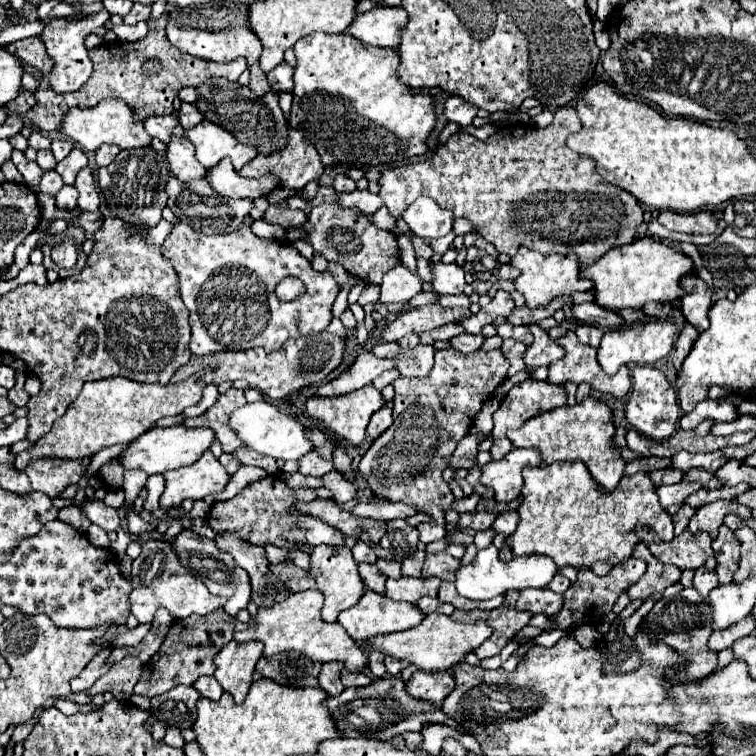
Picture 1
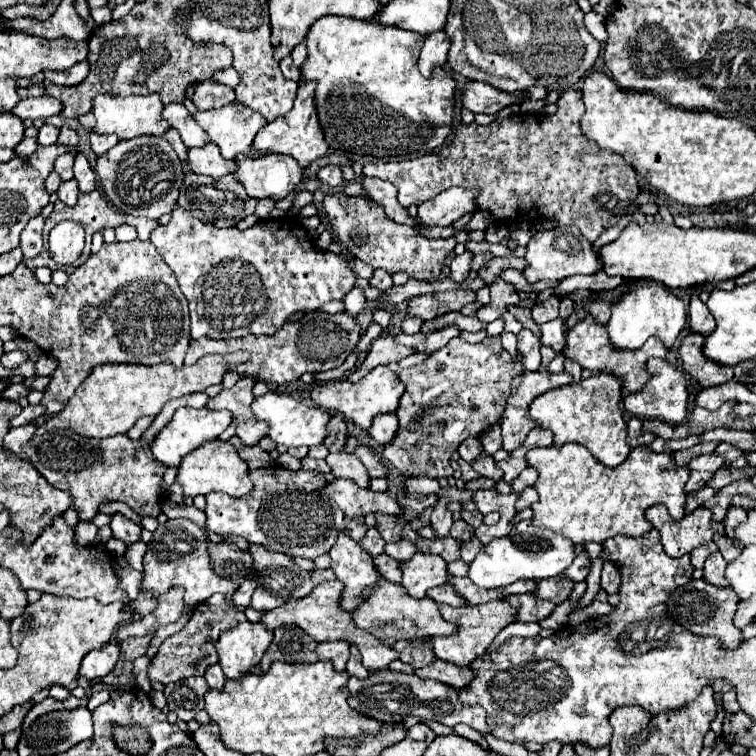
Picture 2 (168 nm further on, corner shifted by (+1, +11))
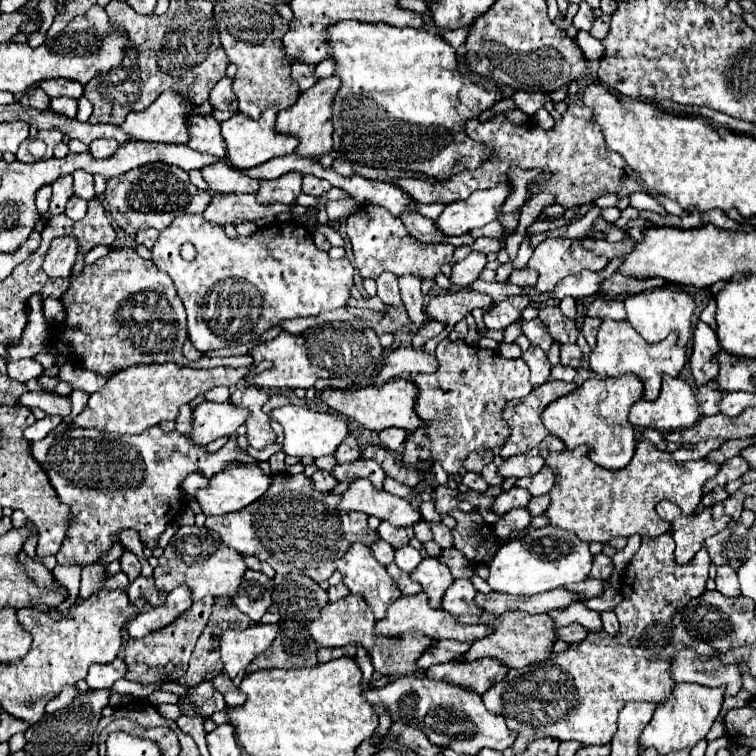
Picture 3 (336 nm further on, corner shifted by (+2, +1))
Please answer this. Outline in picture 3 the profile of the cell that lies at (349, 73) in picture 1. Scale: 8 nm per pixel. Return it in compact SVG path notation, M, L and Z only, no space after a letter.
M346 20L330 24L326 28L326 40L336 64L334 76L340 80L330 116L334 124L334 152L364 166L426 172L438 180L464 168L478 168L488 158L490 150L468 138L464 124L470 118L478 118L502 98L498 86L492 80L474 84L460 74L456 68L456 50L452 50L438 34L420 28L392 28L386 24Z

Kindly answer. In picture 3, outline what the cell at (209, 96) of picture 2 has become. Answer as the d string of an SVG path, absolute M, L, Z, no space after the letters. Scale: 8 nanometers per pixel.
M222 78L210 92L210 104L214 110L228 110L228 112L236 112L238 110L238 102L234 98L232 92L232 80L230 78Z

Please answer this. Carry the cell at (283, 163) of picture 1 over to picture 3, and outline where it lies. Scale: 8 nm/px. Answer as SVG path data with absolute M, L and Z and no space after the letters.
M334 76L318 80L310 90L306 90L306 92L300 94L300 98L296 100L294 106L290 106L288 110L278 112L274 128L280 134L288 134L288 136L296 136L298 138L298 146L294 150L296 156L318 160L320 156L330 154L330 150L332 150L330 106L332 106L332 98L334 98L334 90L336 88L338 88L338 78L334 78Z

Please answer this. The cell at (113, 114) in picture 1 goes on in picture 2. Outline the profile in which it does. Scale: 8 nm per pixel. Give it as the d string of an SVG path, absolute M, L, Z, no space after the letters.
M101 94L95 96L93 102L93 114L97 118L97 126L93 132L97 134L117 134L121 140L129 140L135 136L163 136L171 126L167 120L161 116L163 112L163 102L159 96L149 94L149 96L111 96L111 94Z

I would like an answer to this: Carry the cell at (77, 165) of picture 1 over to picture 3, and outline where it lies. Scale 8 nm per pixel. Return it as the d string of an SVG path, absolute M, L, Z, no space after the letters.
M62 176L62 178L58 178L58 180L52 184L52 188L54 188L54 194L52 194L52 202L50 202L50 210L48 210L48 212L52 212L52 214L62 214L66 202L68 202L70 196L74 194L74 192L72 192L72 176Z

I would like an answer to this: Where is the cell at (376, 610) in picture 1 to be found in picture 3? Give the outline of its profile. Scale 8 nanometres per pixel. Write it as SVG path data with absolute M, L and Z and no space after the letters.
M414 594L414 596L400 596L398 600L390 602L386 618L376 622L376 634L378 636L386 636L386 638L402 638L408 632L422 632L432 640L458 640L458 642L474 642L478 638L484 638L486 634L490 634L490 626L458 626L458 622L454 622L454 616L446 614L444 610L434 610L428 606L428 598L426 594Z

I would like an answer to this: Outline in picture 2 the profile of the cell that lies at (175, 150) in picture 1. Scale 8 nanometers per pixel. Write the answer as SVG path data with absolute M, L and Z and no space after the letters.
M215 144L191 148L187 164L195 174L205 174L211 178L223 178L227 174L233 174L237 168L235 160L225 160Z

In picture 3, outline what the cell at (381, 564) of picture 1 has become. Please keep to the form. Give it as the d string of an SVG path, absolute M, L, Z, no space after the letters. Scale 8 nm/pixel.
M402 546L394 554L394 562L398 564L398 568L404 570L404 572L408 572L408 574L420 564L420 560L422 560L420 552L416 548L412 548L412 546Z

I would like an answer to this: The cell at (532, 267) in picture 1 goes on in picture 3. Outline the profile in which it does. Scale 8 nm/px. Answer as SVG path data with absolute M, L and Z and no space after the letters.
M546 238L534 248L528 268L538 272L536 292L550 292L562 278L580 274L584 268L600 272L608 264L608 258L596 256L594 252L580 246L578 240L570 238Z

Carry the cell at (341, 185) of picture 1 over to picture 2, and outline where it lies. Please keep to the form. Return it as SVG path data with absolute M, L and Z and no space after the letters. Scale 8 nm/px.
M325 166L317 172L317 178L327 184L327 186L343 186L345 180L343 180L343 174L341 174L341 168L339 166Z

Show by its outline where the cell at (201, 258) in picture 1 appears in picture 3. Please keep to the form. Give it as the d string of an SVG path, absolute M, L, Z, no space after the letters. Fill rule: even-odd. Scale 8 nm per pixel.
M182 214L160 234L150 252L158 270L172 278L188 314L188 336L200 352L248 344L260 340L268 328L280 324L282 320L342 308L350 300L350 288L354 286L354 268L350 260L346 256L332 260L328 252L316 248L310 230L298 222L278 222L256 230L252 236L238 236L236 240L230 240L224 230L210 226L202 214ZM186 242L196 248L196 258L192 262L186 262L180 256L180 246Z

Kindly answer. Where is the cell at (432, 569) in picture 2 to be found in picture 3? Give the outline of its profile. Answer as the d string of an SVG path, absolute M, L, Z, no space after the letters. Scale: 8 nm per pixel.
M436 558L422 560L418 564L418 568L410 574L410 578L422 586L422 592L428 596L428 604L432 608L440 608L442 594L454 582L452 576L450 576L448 566L444 566Z

